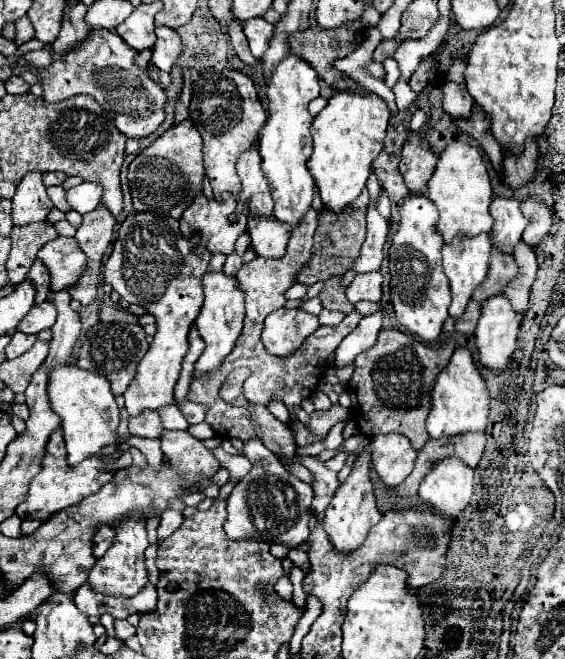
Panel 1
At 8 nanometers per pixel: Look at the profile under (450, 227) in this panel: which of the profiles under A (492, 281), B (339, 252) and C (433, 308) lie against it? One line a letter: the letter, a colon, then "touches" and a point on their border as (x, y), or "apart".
A: apart
B: apart
C: touches (438, 217)

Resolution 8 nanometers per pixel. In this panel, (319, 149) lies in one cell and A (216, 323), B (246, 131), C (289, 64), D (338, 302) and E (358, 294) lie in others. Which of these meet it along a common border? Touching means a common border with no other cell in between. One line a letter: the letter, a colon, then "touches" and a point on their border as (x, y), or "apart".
A: apart
B: apart
C: touches (310, 154)
D: apart
E: apart

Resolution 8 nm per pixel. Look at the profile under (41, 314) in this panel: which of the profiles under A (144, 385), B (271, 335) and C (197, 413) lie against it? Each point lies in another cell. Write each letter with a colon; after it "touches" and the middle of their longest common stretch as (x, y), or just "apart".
A: apart
B: apart
C: apart

